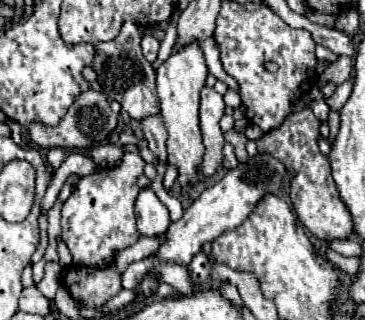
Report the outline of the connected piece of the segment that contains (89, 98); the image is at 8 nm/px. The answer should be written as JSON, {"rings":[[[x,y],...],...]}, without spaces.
{"rings":[[[87,89],[75,99],[75,103],[69,107],[67,115],[59,121],[55,127],[47,127],[43,123],[31,123],[27,125],[27,131],[31,133],[31,139],[39,147],[63,147],[63,149],[73,149],[73,147],[93,147],[99,145],[103,139],[107,141],[109,133],[117,127],[117,115],[111,111],[109,101],[103,93]]]}

